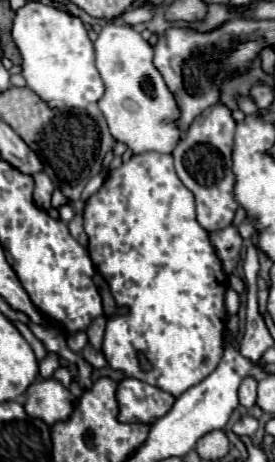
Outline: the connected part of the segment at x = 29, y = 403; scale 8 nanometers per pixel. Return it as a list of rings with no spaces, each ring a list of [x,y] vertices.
[[[37,377],[23,395],[25,413],[31,419],[41,419],[49,427],[59,421],[67,421],[73,413],[75,401],[77,399],[69,393],[69,389],[53,377]]]

